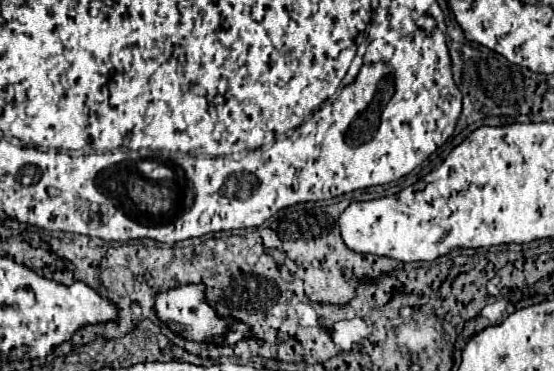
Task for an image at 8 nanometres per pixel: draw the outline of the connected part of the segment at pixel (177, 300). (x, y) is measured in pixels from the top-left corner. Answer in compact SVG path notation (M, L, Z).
M183 285L183 287L175 287L169 289L165 293L159 293L155 299L155 311L159 315L159 319L163 323L167 323L175 333L189 337L191 341L211 341L211 343L219 343L217 339L221 337L221 331L225 331L225 335L229 335L229 339L223 339L223 343L237 343L237 339L245 337L245 327L229 327L229 323L221 323L221 319L217 319L217 313L205 303L205 287L201 285Z

